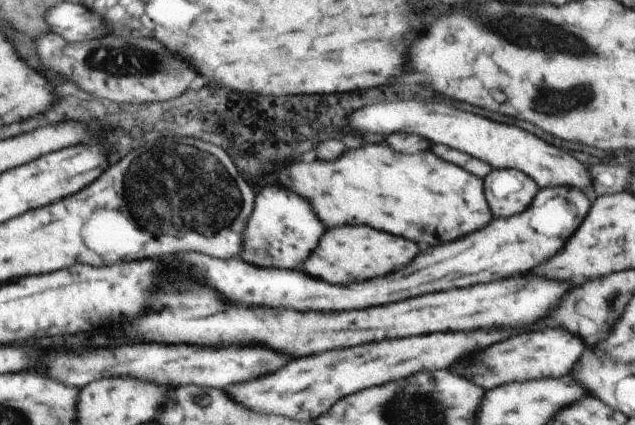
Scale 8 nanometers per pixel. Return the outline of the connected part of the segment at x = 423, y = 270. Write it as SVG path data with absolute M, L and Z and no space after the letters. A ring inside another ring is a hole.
M550 187L539 188L540 191L534 197L534 201L530 203L530 207L520 213L509 218L492 218L492 221L482 227L480 231L474 231L470 235L464 235L462 239L456 239L452 243L442 243L438 247L430 247L426 251L422 251L412 263L408 263L408 267L402 267L390 275L384 275L380 279L370 279L364 283L350 283L346 285L328 285L324 281L314 281L312 277L304 275L302 271L286 271L286 269L260 269L254 265L244 263L242 259L234 257L228 261L222 259L212 259L208 255L200 255L200 253L186 253L182 255L178 261L182 265L192 267L192 271L200 277L206 279L208 285L212 285L214 289L218 289L226 299L234 301L234 303L242 303L246 307L254 307L264 303L264 307L290 307L290 309L298 309L298 311L346 311L346 309L366 309L372 305L388 305L394 301L402 301L408 297L418 297L424 293L434 293L434 291L444 291L444 289L456 289L456 287L470 287L476 283L488 283L490 279L506 279L506 277L514 277L514 275L522 275L528 269L536 267L538 263L550 259L550 255L554 255L556 251L560 251L564 247L564 243L570 239L570 235L580 227L580 223L584 221L584 217L588 215L590 209L590 199L574 187Z

